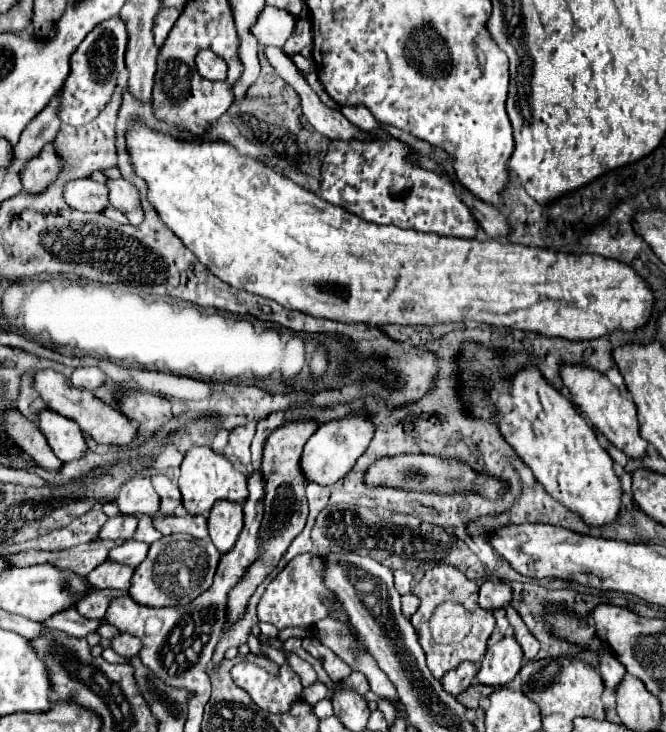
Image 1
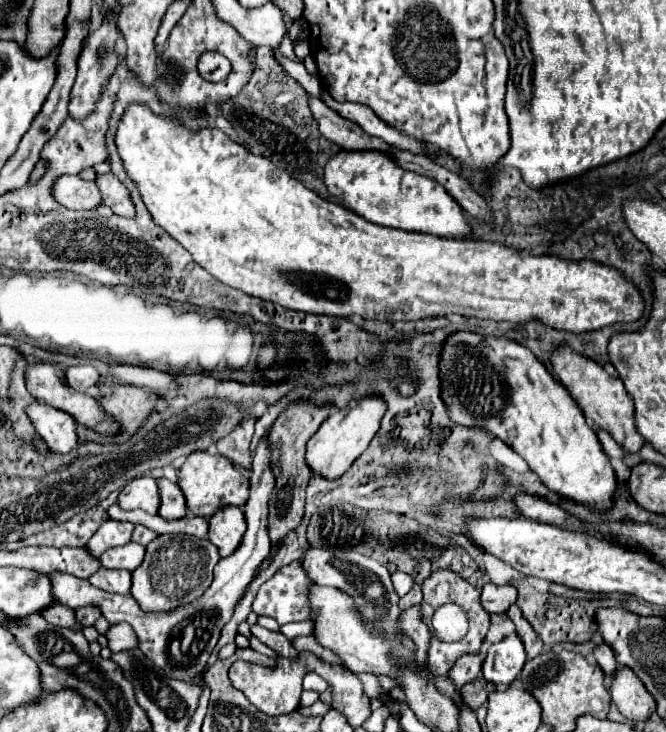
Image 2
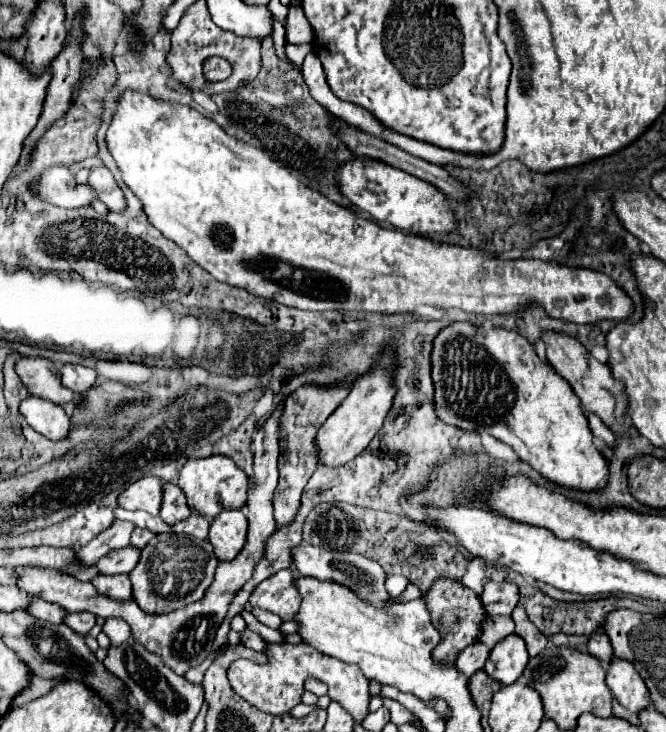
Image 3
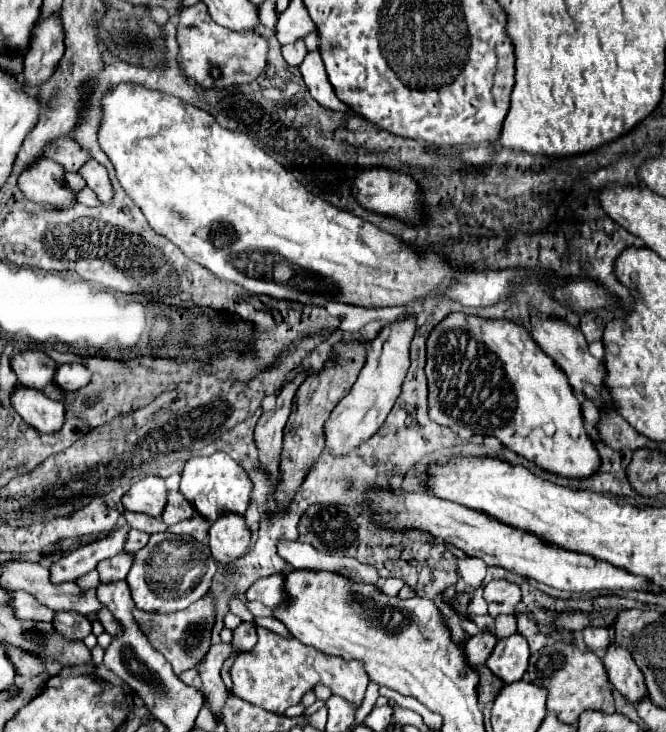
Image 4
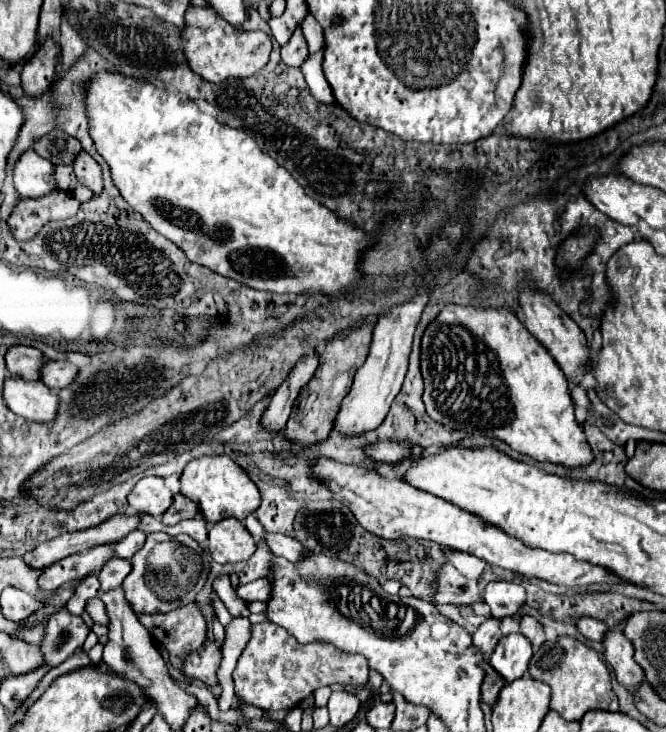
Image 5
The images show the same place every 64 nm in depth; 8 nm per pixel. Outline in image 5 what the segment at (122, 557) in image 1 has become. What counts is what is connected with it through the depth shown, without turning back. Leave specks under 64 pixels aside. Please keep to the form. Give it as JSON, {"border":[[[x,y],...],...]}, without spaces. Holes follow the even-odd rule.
{"border":[[[116,556],[116,558],[110,558],[110,560],[102,566],[102,570],[100,570],[100,574],[98,574],[102,592],[120,586],[120,584],[124,582],[124,578],[128,576],[130,570],[132,570],[132,562],[130,562],[130,560],[124,560],[124,558],[118,558],[118,556]]]}

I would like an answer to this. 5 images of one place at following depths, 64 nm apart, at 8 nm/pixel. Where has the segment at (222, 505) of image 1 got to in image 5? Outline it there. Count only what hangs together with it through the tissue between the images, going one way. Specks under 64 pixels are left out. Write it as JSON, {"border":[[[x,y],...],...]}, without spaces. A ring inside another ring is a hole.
{"border":[[[224,518],[210,526],[210,554],[216,562],[248,560],[256,550],[252,534],[236,518]]]}

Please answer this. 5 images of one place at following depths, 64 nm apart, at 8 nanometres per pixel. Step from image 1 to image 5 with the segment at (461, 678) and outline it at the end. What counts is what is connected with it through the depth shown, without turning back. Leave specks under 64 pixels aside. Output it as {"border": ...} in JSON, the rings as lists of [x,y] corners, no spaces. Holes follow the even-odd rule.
{"border":[[[488,618],[488,620],[484,620],[484,622],[480,624],[480,628],[472,634],[472,644],[474,644],[476,650],[482,652],[484,660],[490,658],[494,646],[496,646],[498,640],[502,638],[502,632],[500,632],[498,624],[500,624],[500,620],[496,620],[496,618]]]}

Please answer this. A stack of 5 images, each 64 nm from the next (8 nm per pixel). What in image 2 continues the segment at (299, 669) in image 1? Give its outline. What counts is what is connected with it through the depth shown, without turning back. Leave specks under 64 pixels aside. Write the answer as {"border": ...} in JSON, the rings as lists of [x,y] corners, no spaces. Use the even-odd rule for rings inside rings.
{"border":[[[255,624],[251,627],[252,634],[257,637],[261,642],[281,654],[288,660],[298,659],[299,652],[292,646],[289,641],[281,632],[273,632],[266,628]],[[306,672],[306,676],[304,676],[304,688],[306,688],[306,690],[324,692],[324,690],[326,690],[326,682],[324,682],[316,672]]]}

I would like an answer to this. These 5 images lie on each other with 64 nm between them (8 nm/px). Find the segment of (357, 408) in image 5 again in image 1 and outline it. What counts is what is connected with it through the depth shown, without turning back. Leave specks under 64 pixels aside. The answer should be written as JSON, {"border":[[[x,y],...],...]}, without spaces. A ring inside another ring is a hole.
{"border":[[[348,414],[346,418],[340,418],[336,422],[322,424],[306,442],[302,458],[300,458],[300,468],[306,476],[308,482],[316,482],[320,486],[334,484],[342,476],[350,472],[350,468],[356,464],[356,460],[364,454],[372,440],[372,424],[368,422],[366,414]]]}

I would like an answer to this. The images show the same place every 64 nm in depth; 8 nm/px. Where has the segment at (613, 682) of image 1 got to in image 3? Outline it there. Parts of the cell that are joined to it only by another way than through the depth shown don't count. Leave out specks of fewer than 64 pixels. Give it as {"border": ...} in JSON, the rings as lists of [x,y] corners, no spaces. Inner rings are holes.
{"border":[[[594,634],[590,638],[590,642],[588,642],[588,654],[592,654],[594,658],[598,658],[604,666],[608,666],[612,662],[612,658],[614,658],[612,646],[610,646],[610,642],[608,642],[608,638],[604,634],[602,636]]]}

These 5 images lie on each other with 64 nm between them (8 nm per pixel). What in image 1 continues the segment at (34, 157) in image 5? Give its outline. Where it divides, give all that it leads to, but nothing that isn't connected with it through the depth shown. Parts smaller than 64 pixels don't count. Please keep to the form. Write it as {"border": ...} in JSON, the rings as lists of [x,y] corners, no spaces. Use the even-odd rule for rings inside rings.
{"border":[[[94,180],[70,182],[66,186],[64,198],[72,208],[82,212],[104,212],[110,206],[106,184]]]}

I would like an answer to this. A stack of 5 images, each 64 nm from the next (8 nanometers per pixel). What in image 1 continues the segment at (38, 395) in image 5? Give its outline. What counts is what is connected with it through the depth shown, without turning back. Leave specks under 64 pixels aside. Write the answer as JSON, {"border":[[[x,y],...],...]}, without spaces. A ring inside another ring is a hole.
{"border":[[[44,410],[40,412],[40,430],[44,432],[52,452],[58,456],[60,462],[72,462],[80,460],[84,454],[90,452],[86,438],[82,436],[82,430],[76,422],[52,412]]]}

